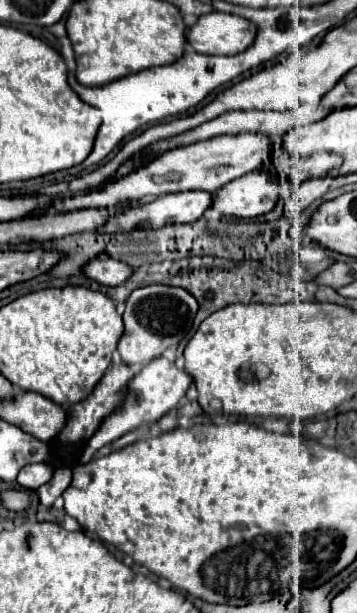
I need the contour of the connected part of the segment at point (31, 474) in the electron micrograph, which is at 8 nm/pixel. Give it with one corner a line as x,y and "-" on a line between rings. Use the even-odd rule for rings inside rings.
38,462
38,464
26,464
26,468
22,468
22,472
18,474
18,484
30,490
40,488
42,484
46,484
54,474
54,468
46,462

